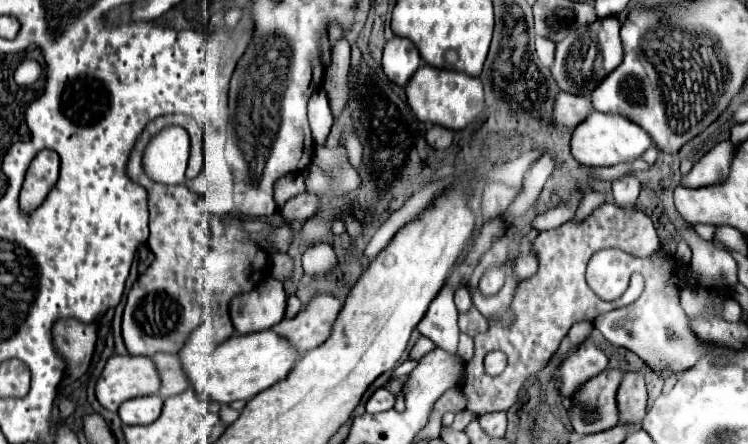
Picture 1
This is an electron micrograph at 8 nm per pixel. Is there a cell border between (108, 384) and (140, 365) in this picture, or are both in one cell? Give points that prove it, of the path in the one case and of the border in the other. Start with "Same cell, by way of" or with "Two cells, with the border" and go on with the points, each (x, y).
Same cell, by way of (124, 373)

